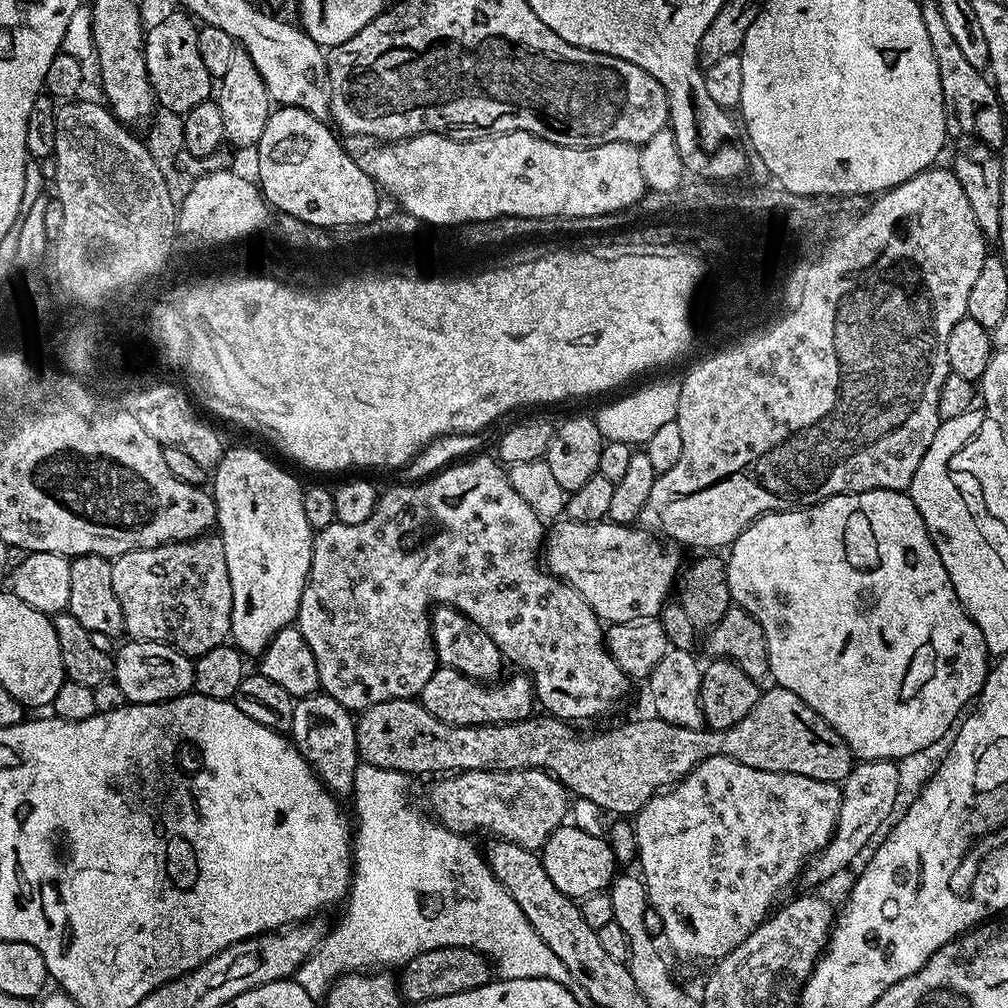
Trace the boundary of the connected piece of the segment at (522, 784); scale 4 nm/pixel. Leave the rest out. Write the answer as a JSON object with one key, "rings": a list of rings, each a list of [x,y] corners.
{"rings":[[[538,768],[470,770],[437,780],[428,792],[430,812],[451,832],[489,832],[489,837],[539,853],[550,834],[565,823],[570,793],[550,772]]]}

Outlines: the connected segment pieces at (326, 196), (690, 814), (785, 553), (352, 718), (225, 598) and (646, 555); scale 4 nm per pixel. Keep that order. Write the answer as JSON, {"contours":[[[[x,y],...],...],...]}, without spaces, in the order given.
{"contours":[[[[280,106],[269,112],[266,130],[254,149],[258,187],[277,213],[294,215],[311,226],[370,223],[381,215],[381,193],[362,170],[359,159],[336,141],[337,133],[324,123],[301,108]]],[[[715,756],[714,758],[706,758],[706,762],[702,762],[696,767],[689,776],[685,776],[679,784],[675,785],[671,790],[659,792],[657,796],[652,796],[650,802],[646,802],[646,806],[642,806],[642,810],[636,813],[634,817],[634,827],[636,829],[636,855],[638,857],[639,875],[642,877],[645,890],[648,892],[648,902],[658,914],[658,918],[662,918],[662,936],[663,939],[668,939],[668,944],[681,956],[684,960],[709,960],[715,962],[721,960],[726,954],[730,954],[730,950],[734,950],[738,946],[742,946],[742,942],[746,942],[746,938],[750,938],[753,932],[763,920],[767,920],[770,913],[773,911],[776,899],[780,896],[780,891],[791,882],[792,879],[799,877],[802,872],[802,865],[811,860],[816,853],[822,851],[830,842],[832,831],[836,828],[836,819],[838,818],[838,810],[840,809],[840,788],[836,784],[830,782],[822,782],[814,778],[806,778],[802,774],[790,774],[789,772],[771,772],[770,770],[754,770],[754,766],[742,766],[742,762],[734,762],[734,758],[726,758],[725,756]]],[[[907,491],[851,492],[831,496],[809,508],[768,512],[759,516],[746,530],[742,530],[739,538],[730,545],[726,563],[733,605],[749,612],[758,626],[762,626],[762,634],[766,634],[766,650],[770,658],[768,672],[774,674],[779,687],[798,694],[806,706],[813,708],[844,739],[853,757],[860,760],[904,762],[907,756],[916,756],[926,751],[931,744],[938,743],[944,735],[947,737],[953,731],[962,713],[984,689],[984,679],[990,671],[986,638],[982,638],[982,630],[978,630],[962,606],[950,582],[950,574],[946,574],[946,566],[942,566],[942,558],[938,558],[938,550],[926,530],[926,522],[922,522],[922,514],[918,514],[918,506],[914,506]]],[[[323,690],[301,696],[294,706],[290,739],[306,758],[320,783],[337,798],[347,797],[352,790],[354,770],[361,764],[356,741],[356,716],[342,702],[334,702]]],[[[205,534],[194,540],[174,540],[170,544],[139,548],[112,560],[114,594],[122,606],[124,630],[134,640],[156,640],[183,652],[189,658],[206,654],[229,639],[232,591],[230,570],[226,570],[226,550],[219,535]]],[[[560,518],[547,529],[542,560],[547,571],[570,585],[586,602],[590,602],[590,610],[601,622],[621,624],[635,620],[650,620],[659,617],[665,604],[669,603],[674,585],[682,572],[680,564],[681,549],[671,542],[665,542],[659,535],[653,534],[643,526],[613,524],[611,522],[574,522]]]]}

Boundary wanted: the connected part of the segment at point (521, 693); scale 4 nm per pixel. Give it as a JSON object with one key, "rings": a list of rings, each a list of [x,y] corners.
{"rings":[[[437,667],[436,672],[422,686],[418,697],[421,704],[434,718],[438,718],[447,724],[458,726],[478,726],[479,724],[509,724],[519,720],[529,719],[534,709],[534,689],[532,681],[523,674],[512,674],[505,682],[488,683],[471,680],[466,674],[462,674],[453,668]]]}

